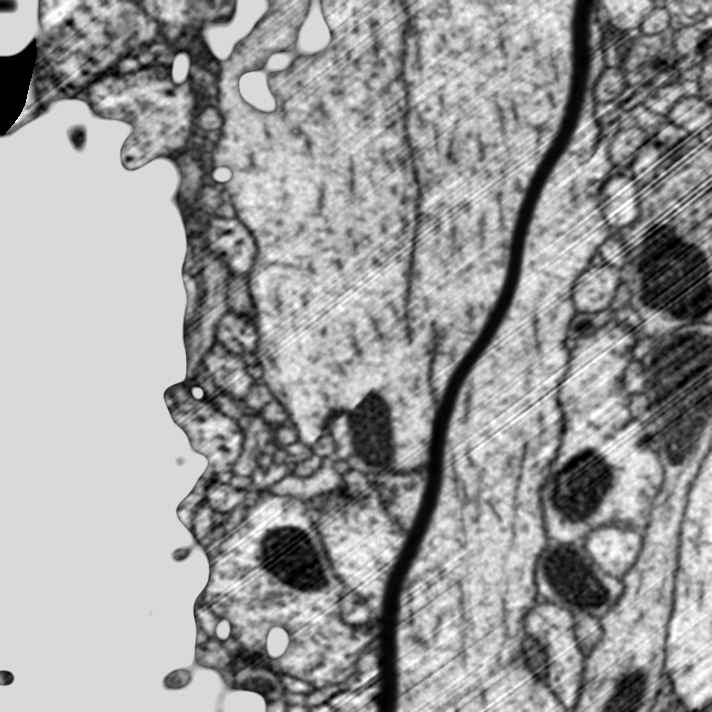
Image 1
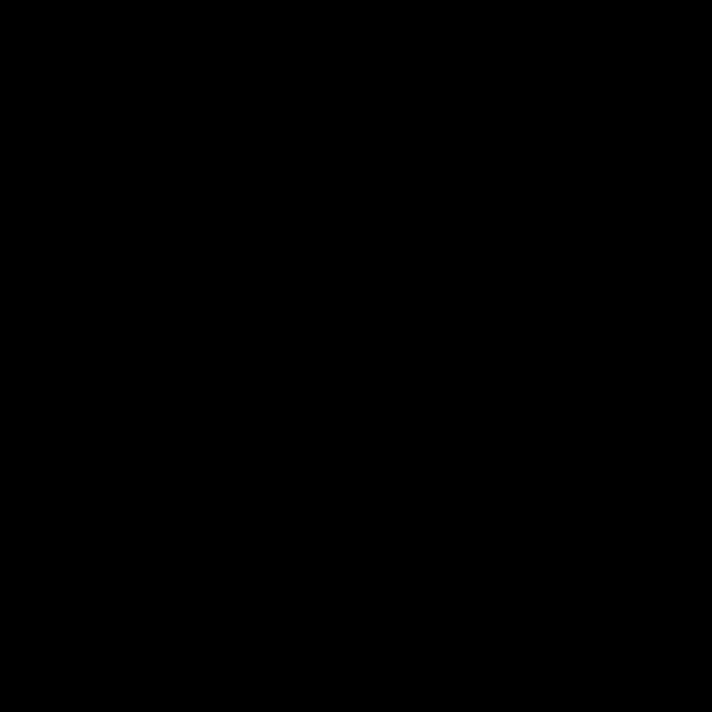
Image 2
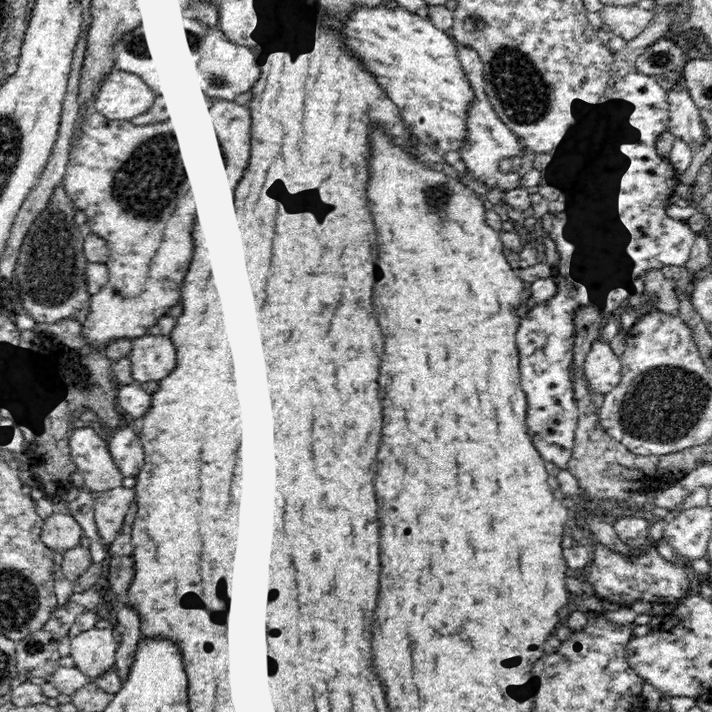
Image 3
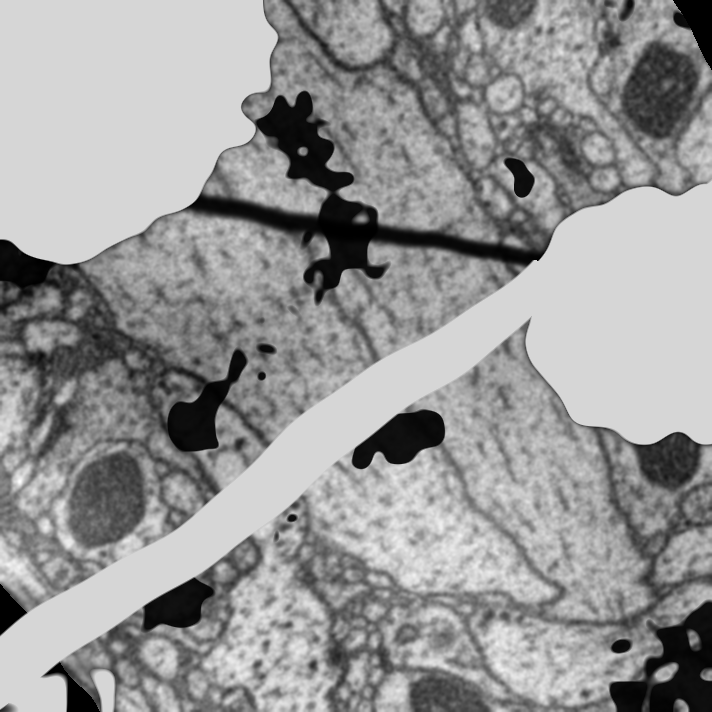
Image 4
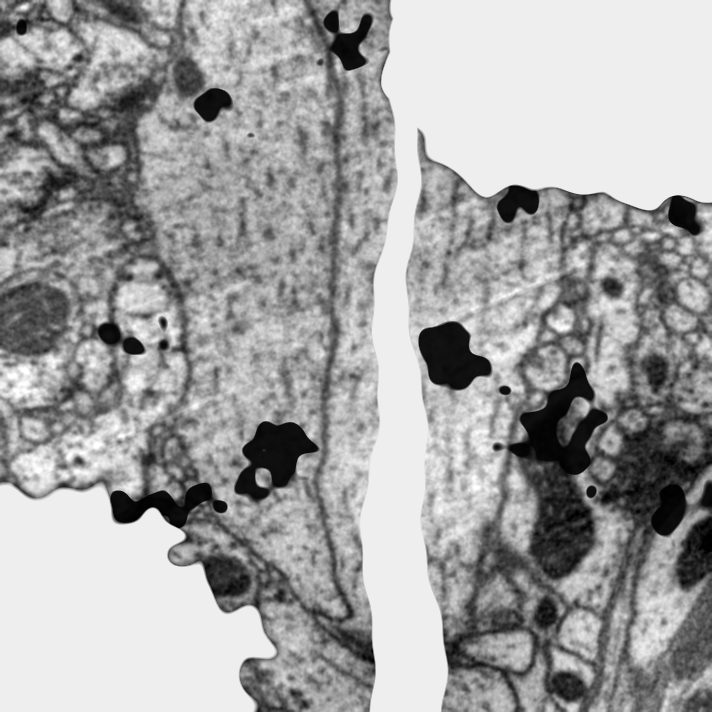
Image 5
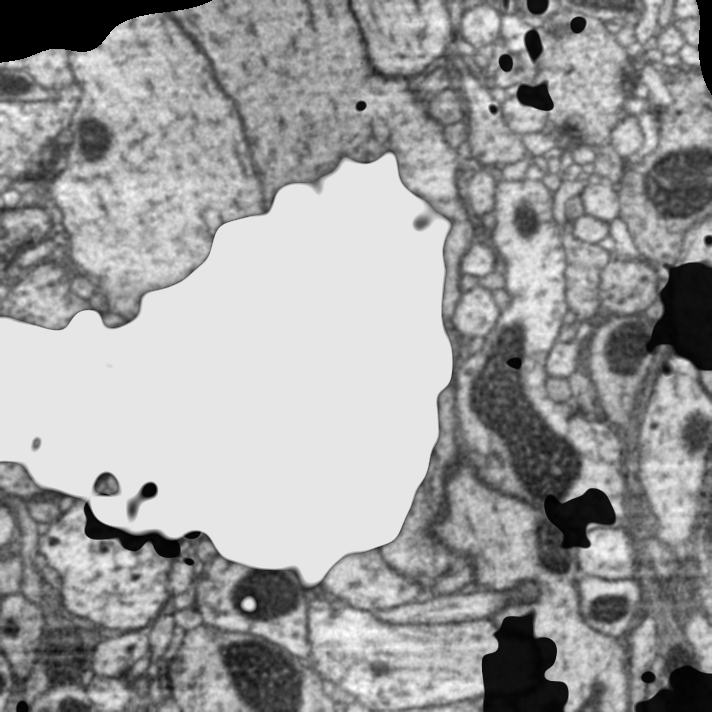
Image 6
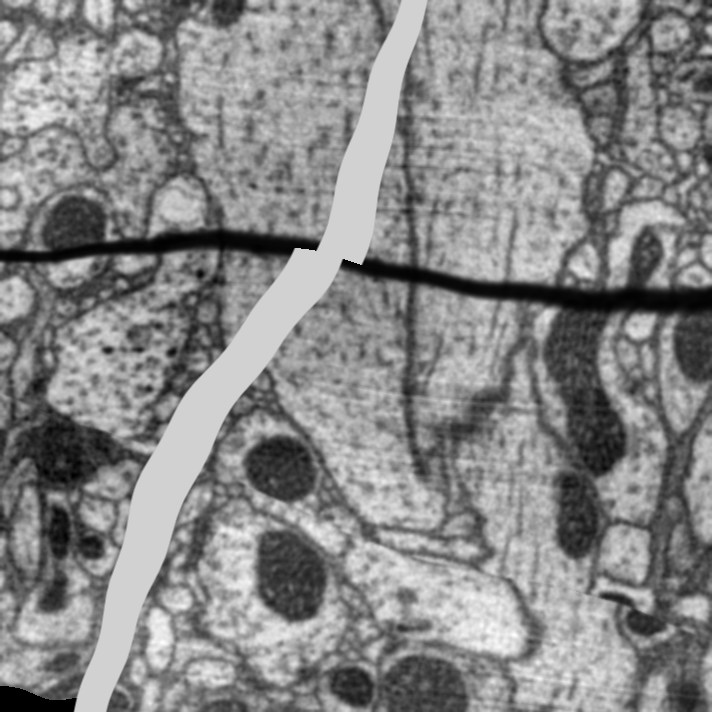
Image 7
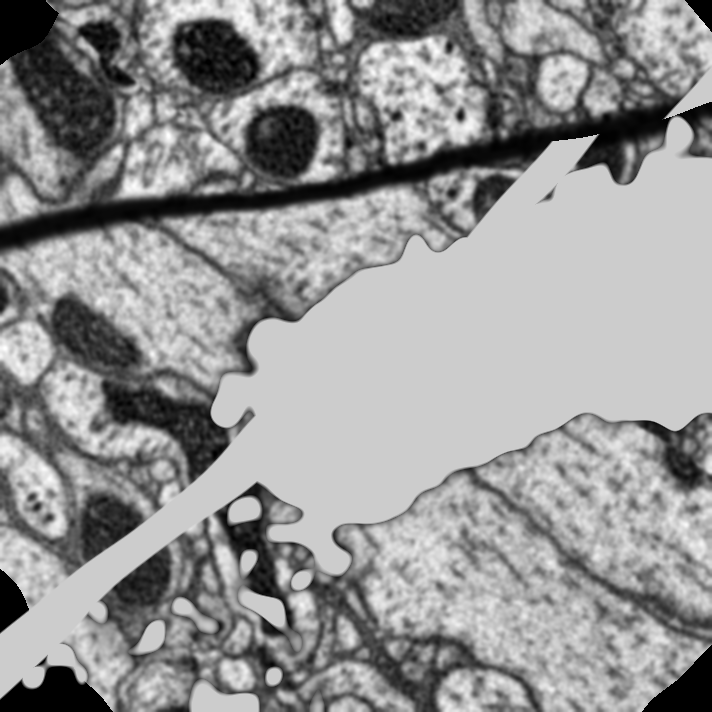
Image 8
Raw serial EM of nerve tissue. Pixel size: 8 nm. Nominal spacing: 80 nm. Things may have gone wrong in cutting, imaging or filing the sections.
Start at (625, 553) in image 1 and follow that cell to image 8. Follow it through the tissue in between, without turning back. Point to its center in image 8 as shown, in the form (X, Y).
(24, 351)

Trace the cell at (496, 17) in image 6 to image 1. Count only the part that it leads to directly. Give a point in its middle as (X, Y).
(626, 5)

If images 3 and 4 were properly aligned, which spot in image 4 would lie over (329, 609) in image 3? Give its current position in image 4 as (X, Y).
(262, 157)

